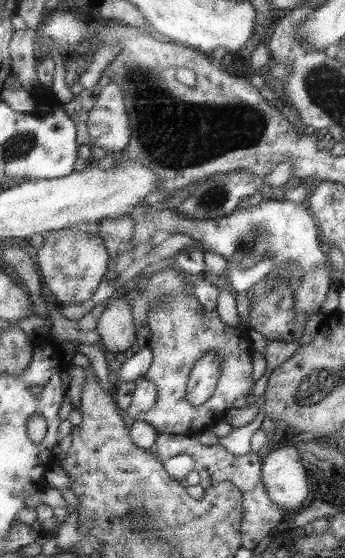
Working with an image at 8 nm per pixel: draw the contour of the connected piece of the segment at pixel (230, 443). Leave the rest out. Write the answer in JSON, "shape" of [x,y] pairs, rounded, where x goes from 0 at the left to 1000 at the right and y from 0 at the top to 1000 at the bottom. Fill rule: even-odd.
{"shape":[[[762,704],[739,715],[745,735],[745,744],[736,747],[730,756],[713,760],[713,763],[693,763],[690,767],[672,769],[672,774],[643,785],[629,785],[629,794],[661,808],[667,814],[696,815],[725,810],[722,806],[722,789],[728,787],[736,772],[751,767],[765,753],[765,735],[759,726],[765,722]]]}

